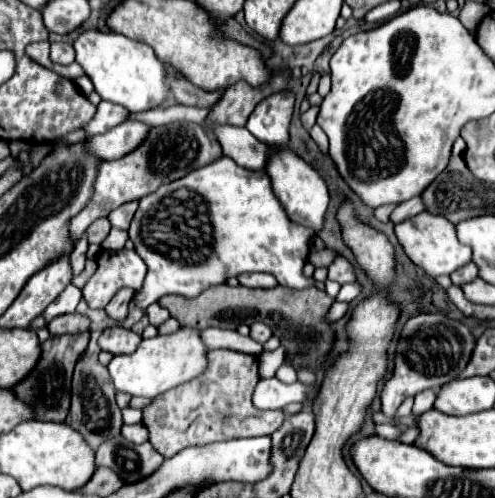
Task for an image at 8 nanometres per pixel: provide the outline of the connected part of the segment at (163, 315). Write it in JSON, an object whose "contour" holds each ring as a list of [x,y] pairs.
{"contour":[[[153,303],[153,305],[147,307],[147,317],[149,317],[149,323],[151,323],[151,325],[159,327],[163,321],[169,319],[169,313],[167,313],[159,303]]]}

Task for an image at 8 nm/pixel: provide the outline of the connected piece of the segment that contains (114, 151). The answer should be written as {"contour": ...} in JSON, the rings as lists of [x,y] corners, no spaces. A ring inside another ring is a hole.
{"contour":[[[127,121],[121,123],[119,127],[113,127],[111,131],[103,133],[103,135],[95,135],[91,139],[87,139],[87,149],[101,157],[103,161],[111,161],[111,159],[119,159],[131,151],[135,151],[147,137],[151,125],[141,123],[141,121]]]}

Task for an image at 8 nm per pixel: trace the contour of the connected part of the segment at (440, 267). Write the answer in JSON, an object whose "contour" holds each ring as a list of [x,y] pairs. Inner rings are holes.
{"contour":[[[423,211],[415,217],[405,219],[403,223],[397,223],[395,235],[397,235],[397,241],[403,247],[405,255],[431,277],[451,275],[453,271],[457,271],[459,267],[463,267],[471,261],[471,247],[459,243],[455,225],[449,219],[443,219],[443,215],[431,215],[429,211]]]}

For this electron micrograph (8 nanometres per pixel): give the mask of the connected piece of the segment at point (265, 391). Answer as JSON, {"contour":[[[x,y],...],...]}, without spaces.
{"contour":[[[276,377],[261,379],[253,393],[253,403],[257,409],[281,409],[289,403],[305,401],[309,391],[311,391],[311,387],[307,387],[299,381],[293,385],[285,385]]]}

